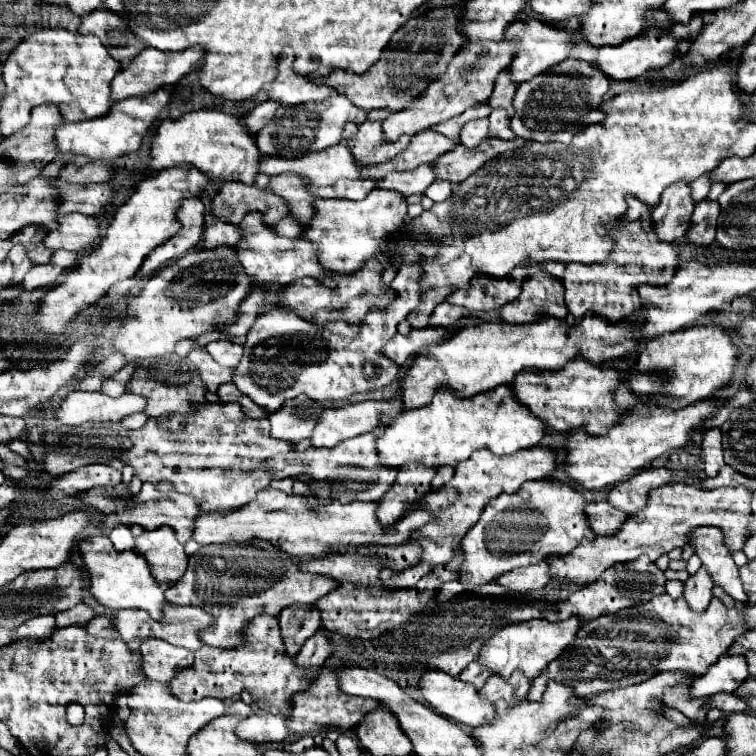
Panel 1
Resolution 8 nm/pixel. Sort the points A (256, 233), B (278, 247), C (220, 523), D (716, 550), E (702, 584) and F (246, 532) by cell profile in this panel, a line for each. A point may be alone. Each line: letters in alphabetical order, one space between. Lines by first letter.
A B
C F
D
E

